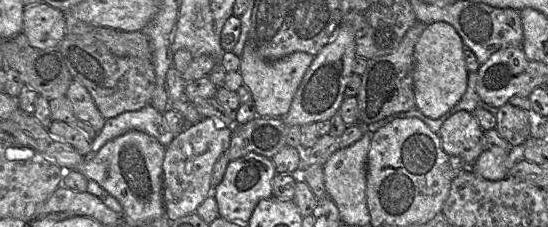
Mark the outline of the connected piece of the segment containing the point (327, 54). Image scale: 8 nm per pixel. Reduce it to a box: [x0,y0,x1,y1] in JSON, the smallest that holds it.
[280,24,356,126]

